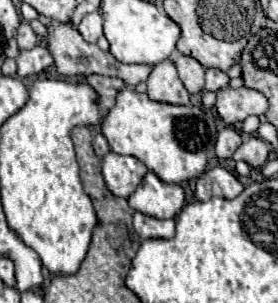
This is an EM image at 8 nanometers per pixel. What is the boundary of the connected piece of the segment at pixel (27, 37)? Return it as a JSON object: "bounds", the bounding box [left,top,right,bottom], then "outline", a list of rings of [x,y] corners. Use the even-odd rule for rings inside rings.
{"bounds":[17,22,37,50],"outline":[[[21,22],[21,26],[19,26],[19,36],[17,36],[17,42],[19,42],[19,48],[21,50],[29,50],[29,48],[33,48],[33,46],[37,46],[37,34],[33,32],[33,28],[31,28],[31,24],[29,22]]]}

